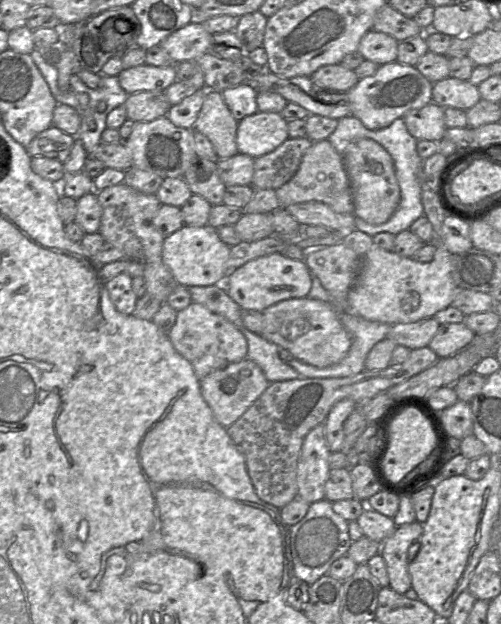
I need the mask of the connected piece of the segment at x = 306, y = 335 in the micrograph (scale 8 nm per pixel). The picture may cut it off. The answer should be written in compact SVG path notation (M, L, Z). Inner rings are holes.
M309 297L291 298L269 306L263 313L263 330L260 334L266 340L289 350L296 359L318 368L339 363L348 353L351 338L339 319L339 311L331 302Z

